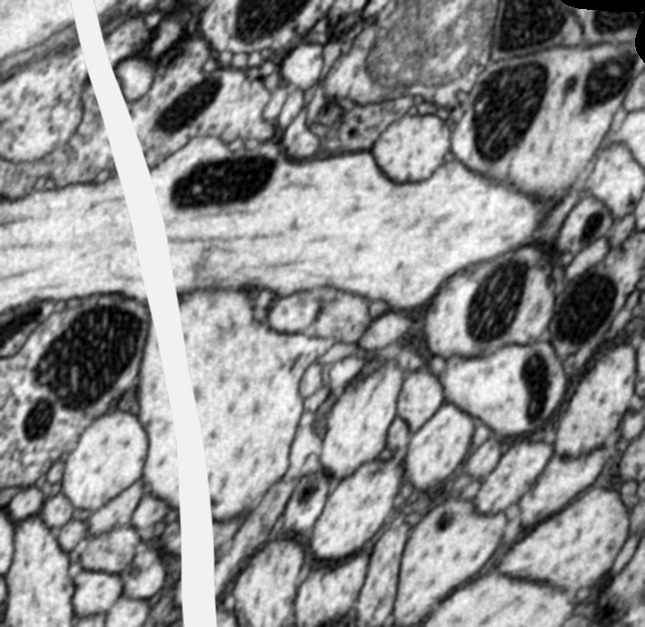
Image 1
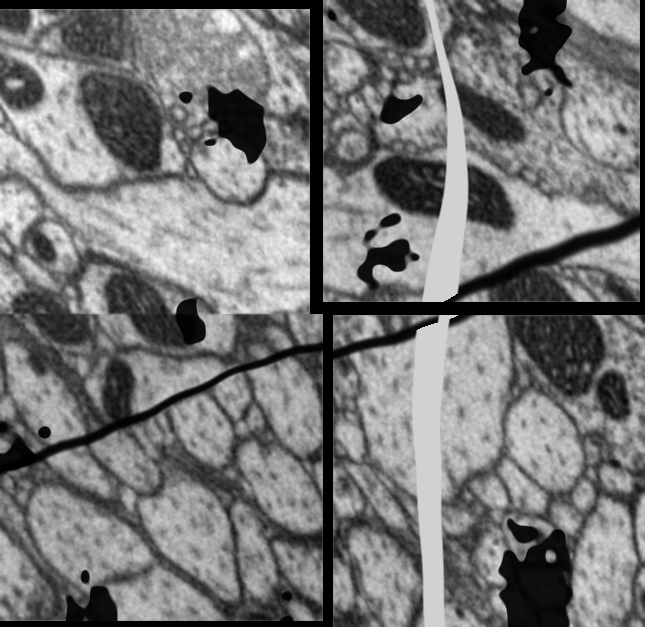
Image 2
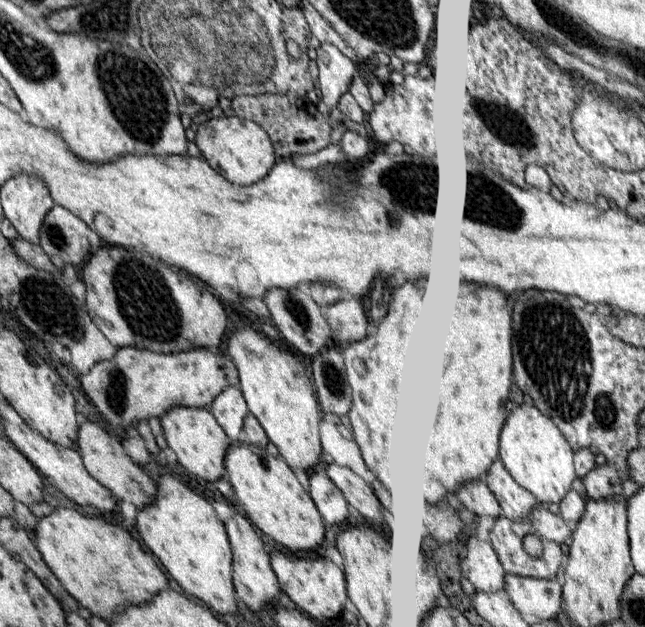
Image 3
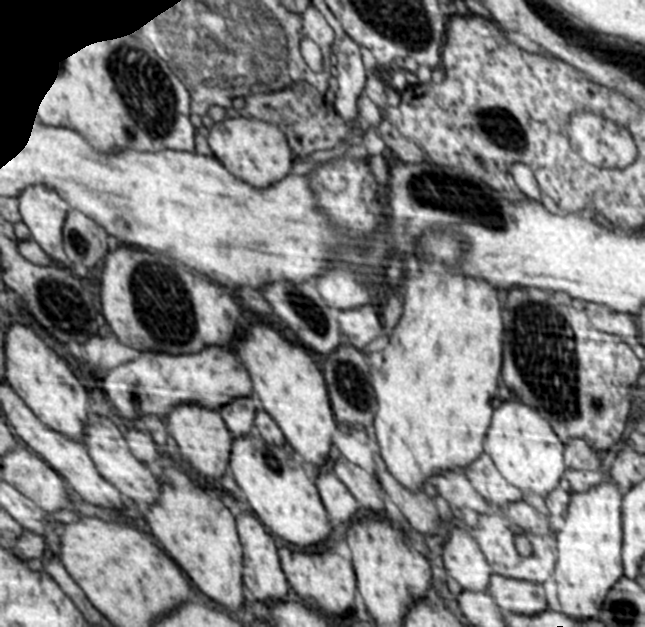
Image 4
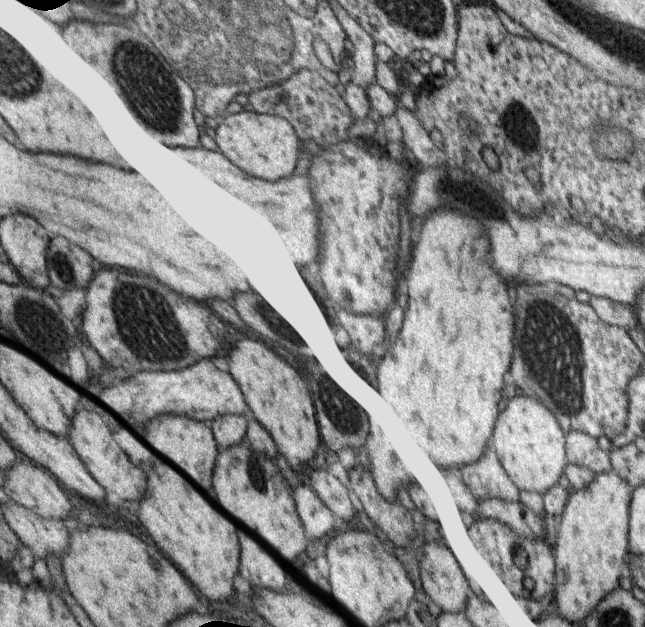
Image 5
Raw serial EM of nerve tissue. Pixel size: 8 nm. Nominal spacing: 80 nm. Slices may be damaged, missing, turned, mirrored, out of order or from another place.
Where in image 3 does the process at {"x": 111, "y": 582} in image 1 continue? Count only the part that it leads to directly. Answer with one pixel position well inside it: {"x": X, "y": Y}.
{"x": 538, "y": 600}

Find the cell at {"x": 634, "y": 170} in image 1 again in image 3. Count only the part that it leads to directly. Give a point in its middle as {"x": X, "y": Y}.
{"x": 26, "y": 201}

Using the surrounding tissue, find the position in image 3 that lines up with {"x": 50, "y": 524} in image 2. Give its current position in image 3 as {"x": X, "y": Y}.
{"x": 53, "y": 539}

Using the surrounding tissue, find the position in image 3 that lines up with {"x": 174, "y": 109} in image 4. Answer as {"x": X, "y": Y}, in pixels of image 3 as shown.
{"x": 161, "y": 108}

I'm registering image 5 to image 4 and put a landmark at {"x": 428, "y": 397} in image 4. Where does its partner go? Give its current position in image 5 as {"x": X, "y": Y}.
{"x": 429, "y": 400}

